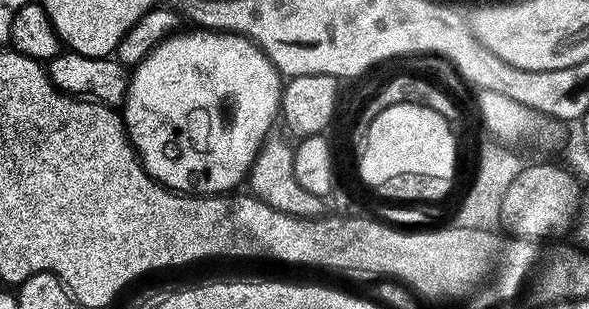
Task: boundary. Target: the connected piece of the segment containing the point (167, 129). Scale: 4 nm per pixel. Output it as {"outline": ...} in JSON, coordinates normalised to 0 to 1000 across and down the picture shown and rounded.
{"outline":[[[323,97],[329,104],[297,100],[284,129],[273,129],[268,146],[241,191],[236,207],[226,210],[221,239],[221,275],[214,294],[214,324],[204,343],[204,372],[209,401],[214,405],[214,430],[221,437],[221,460],[228,469],[228,489],[234,495],[234,515],[248,540],[250,563],[268,586],[270,595],[289,612],[290,621],[328,628],[333,634],[374,634],[399,618],[404,592],[416,586],[424,563],[424,540],[431,534],[438,489],[455,450],[458,411],[465,388],[475,375],[475,327],[482,282],[480,249],[475,243],[463,201],[453,188],[435,142],[414,117],[399,117],[394,104],[360,104],[355,97]]]}

